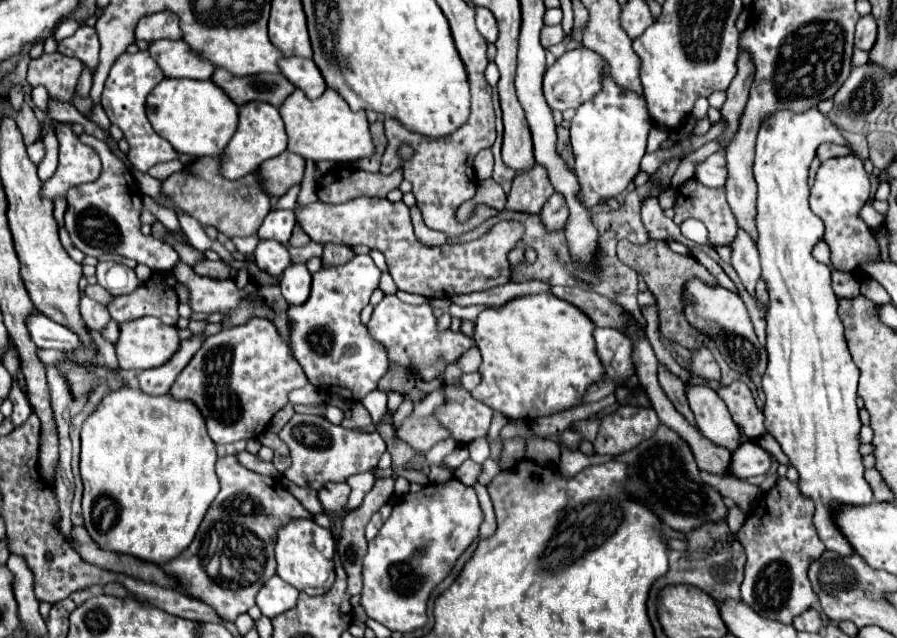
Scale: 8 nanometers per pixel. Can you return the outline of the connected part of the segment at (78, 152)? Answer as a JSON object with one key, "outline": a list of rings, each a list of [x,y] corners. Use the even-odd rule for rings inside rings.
{"outline":[[[72,124],[56,126],[56,134],[60,140],[60,166],[56,174],[44,182],[44,196],[66,196],[72,186],[94,182],[100,176],[102,164],[92,148],[84,146],[78,134],[72,132]]]}

